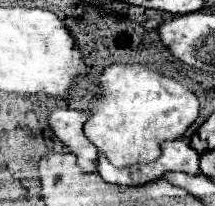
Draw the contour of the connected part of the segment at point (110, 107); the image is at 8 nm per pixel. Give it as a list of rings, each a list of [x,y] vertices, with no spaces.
[[[115,62],[99,80],[103,94],[85,124],[85,136],[117,168],[155,162],[161,156],[161,142],[181,138],[199,116],[199,102],[187,86],[145,66]]]

